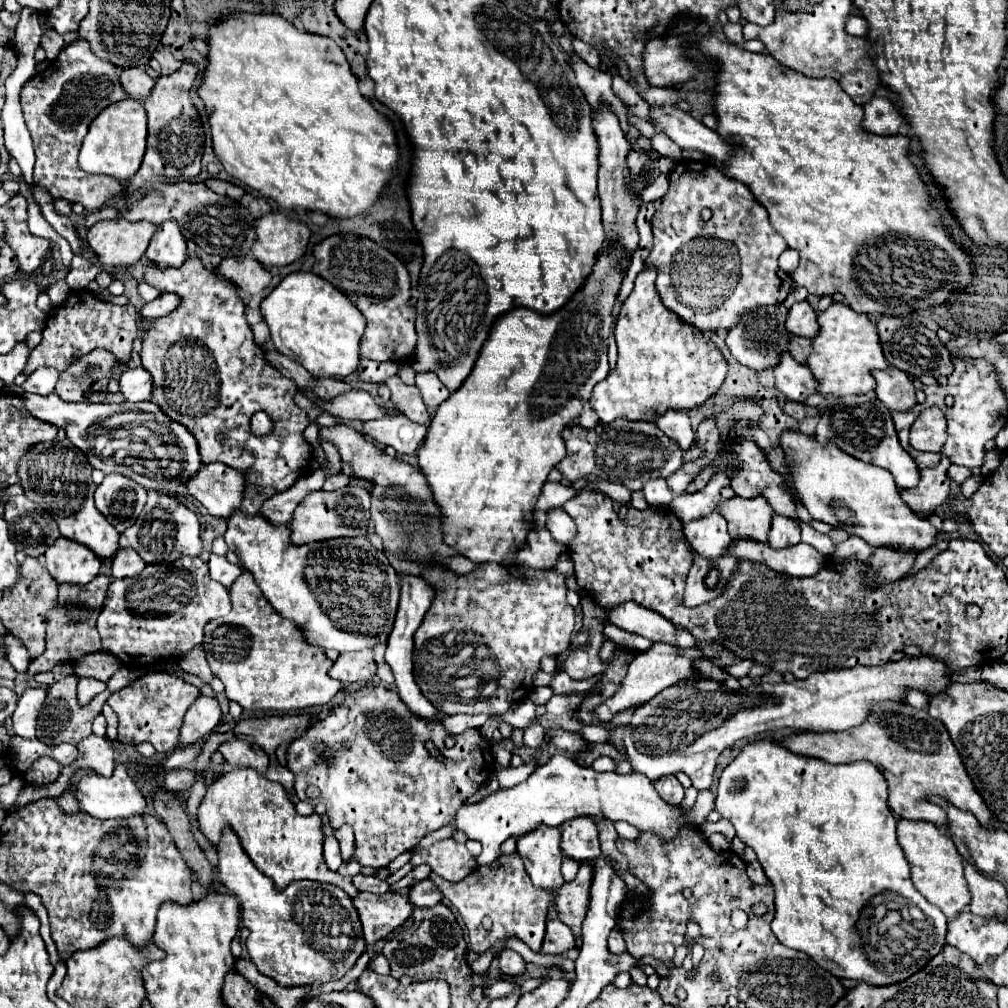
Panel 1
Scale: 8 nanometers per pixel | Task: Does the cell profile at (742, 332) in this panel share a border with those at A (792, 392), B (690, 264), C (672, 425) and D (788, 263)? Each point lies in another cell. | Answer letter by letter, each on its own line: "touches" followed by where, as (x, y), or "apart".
A: touches (778, 358)
B: touches (752, 311)
C: apart
D: apart

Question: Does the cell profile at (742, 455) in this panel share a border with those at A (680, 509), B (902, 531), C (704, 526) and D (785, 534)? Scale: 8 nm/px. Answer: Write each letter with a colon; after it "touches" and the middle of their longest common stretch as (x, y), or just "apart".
A: touches (710, 479)
B: touches (792, 487)
C: apart
D: touches (785, 516)

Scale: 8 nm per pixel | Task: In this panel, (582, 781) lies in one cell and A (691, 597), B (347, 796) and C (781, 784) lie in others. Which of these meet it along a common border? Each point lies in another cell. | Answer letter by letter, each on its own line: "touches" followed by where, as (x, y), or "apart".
A: apart
B: touches (458, 809)
C: touches (715, 800)

